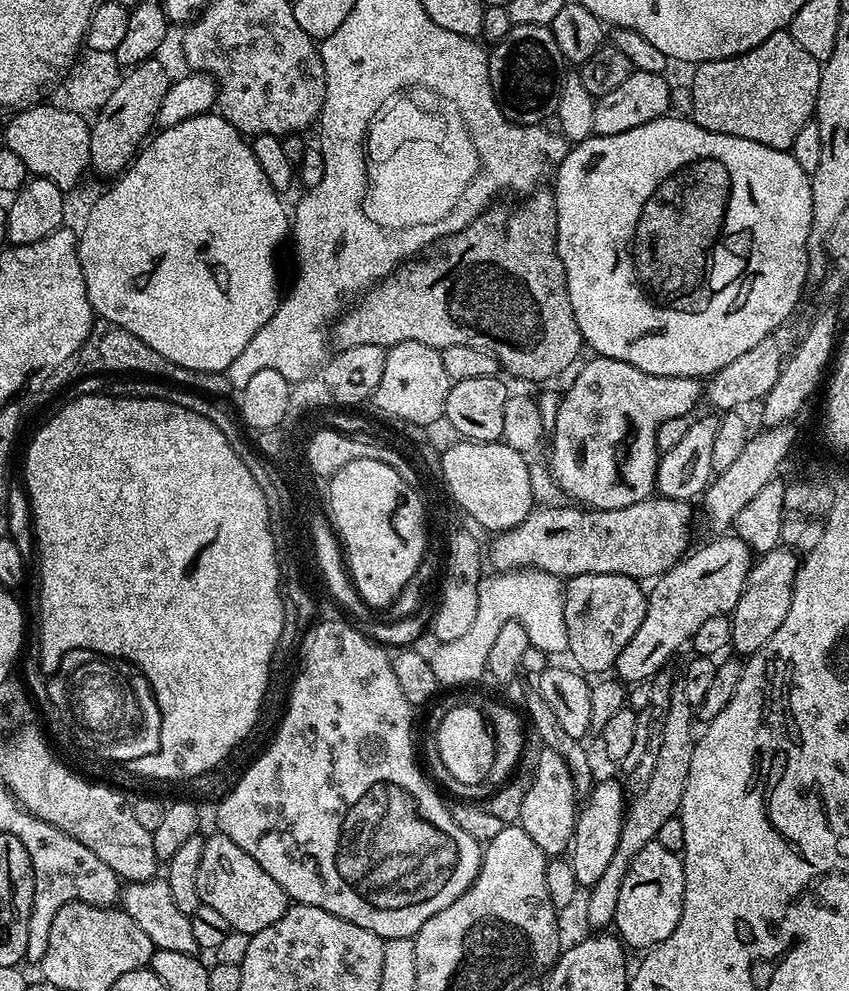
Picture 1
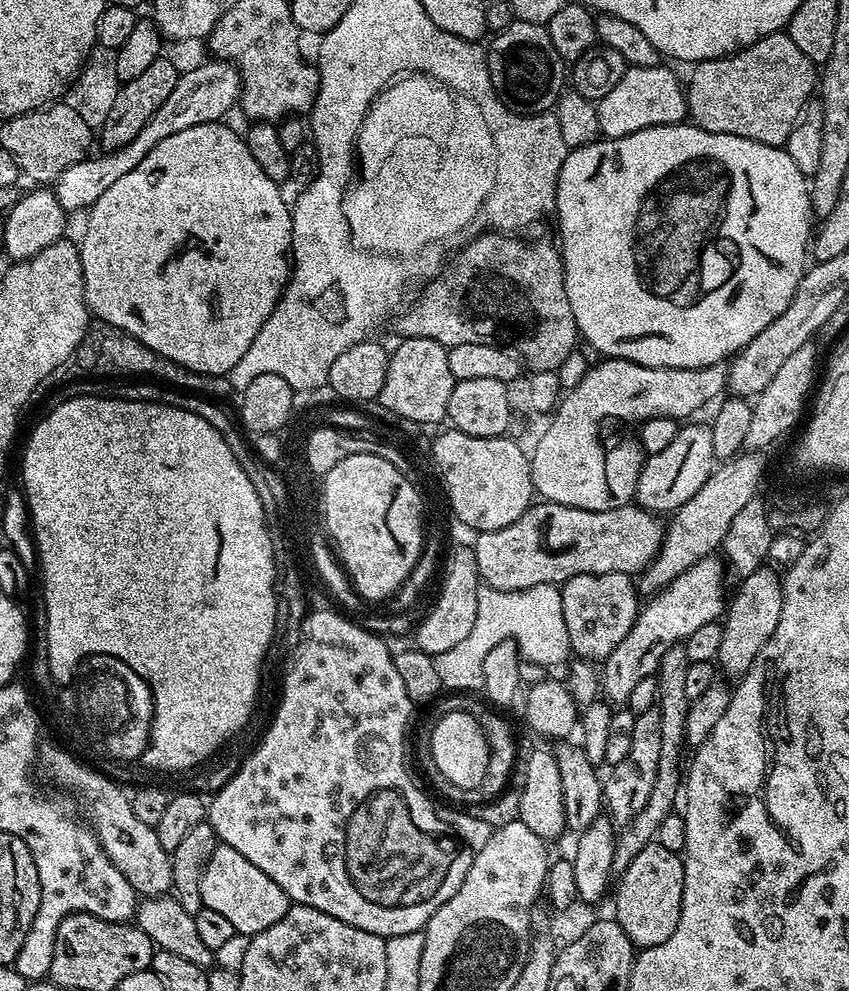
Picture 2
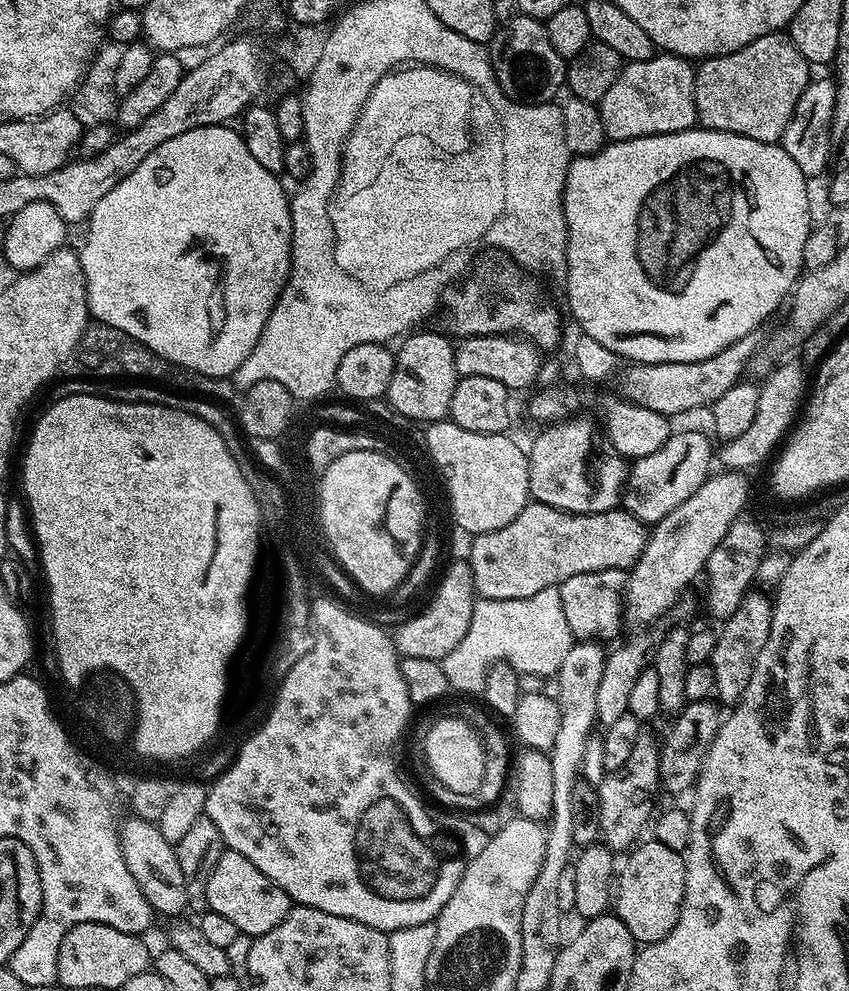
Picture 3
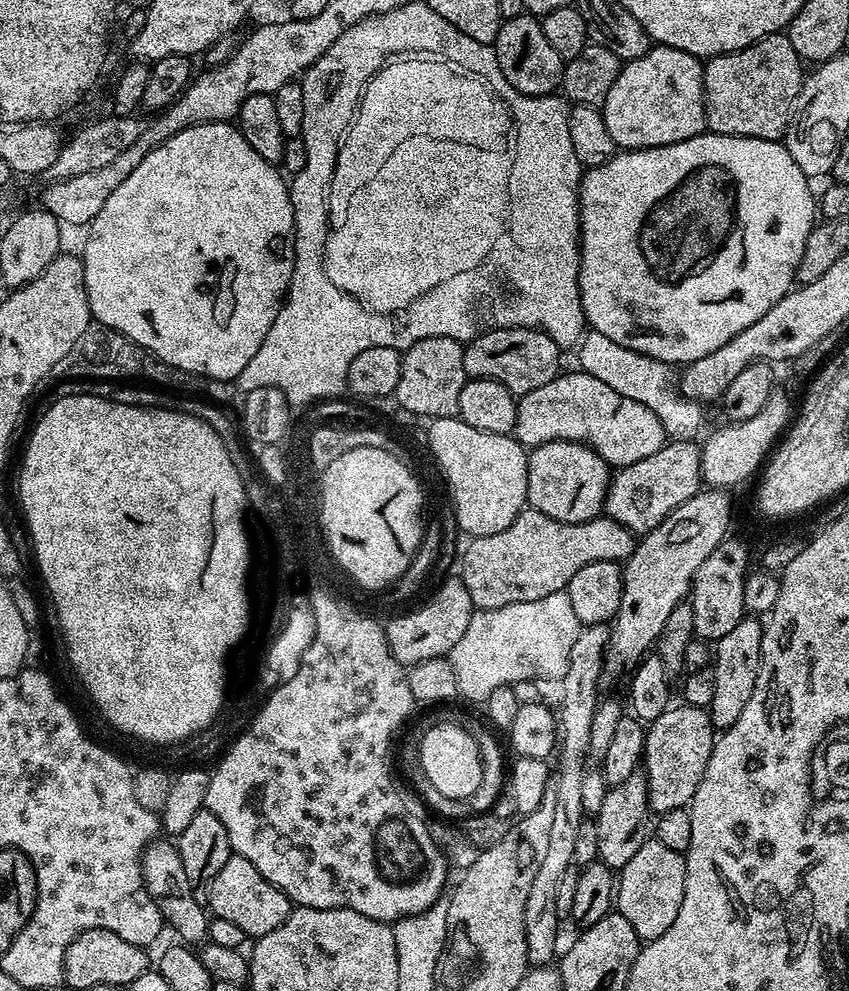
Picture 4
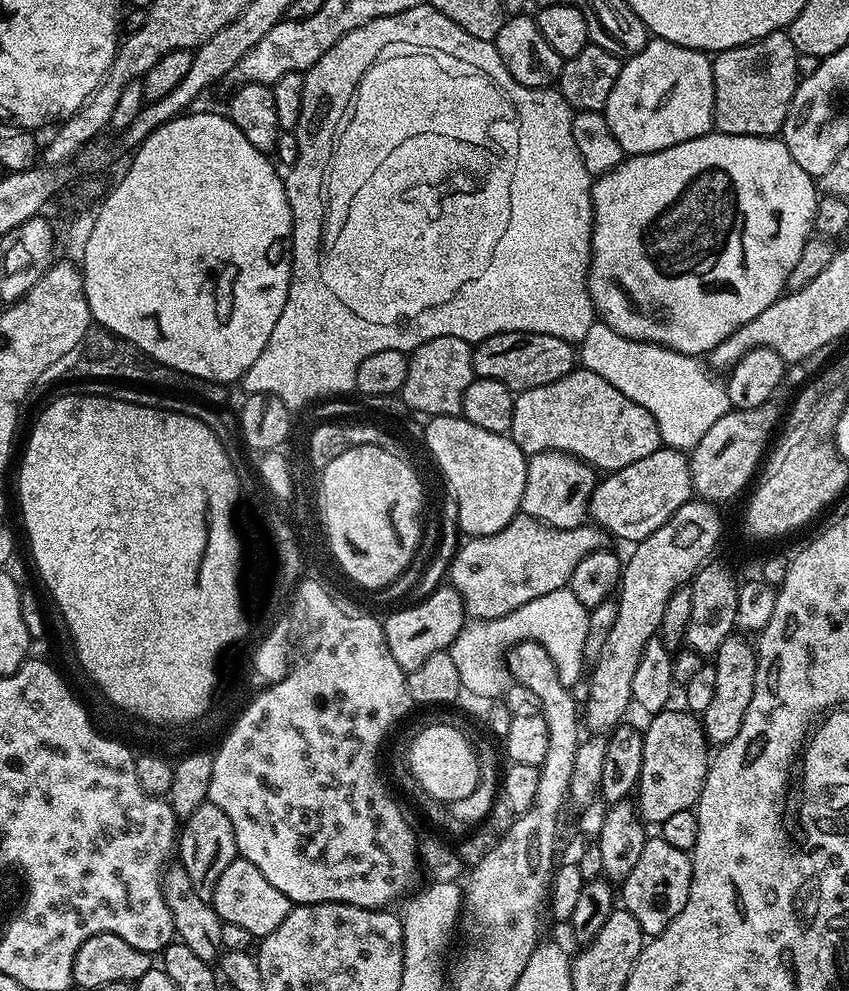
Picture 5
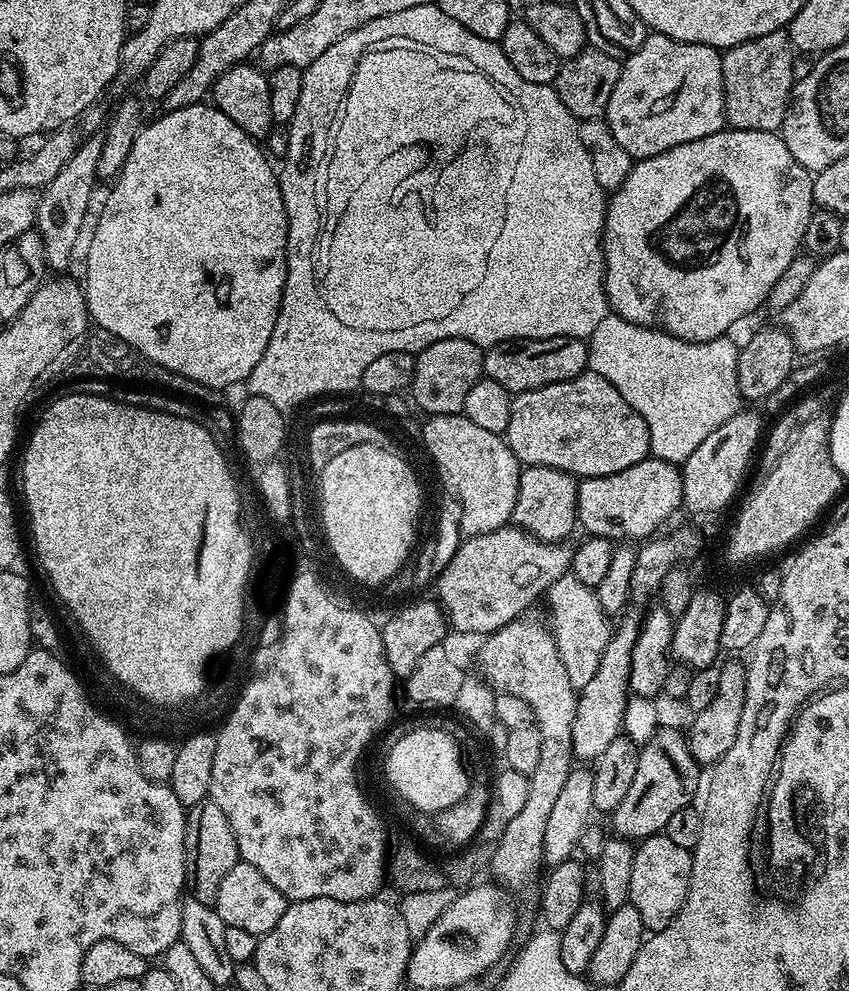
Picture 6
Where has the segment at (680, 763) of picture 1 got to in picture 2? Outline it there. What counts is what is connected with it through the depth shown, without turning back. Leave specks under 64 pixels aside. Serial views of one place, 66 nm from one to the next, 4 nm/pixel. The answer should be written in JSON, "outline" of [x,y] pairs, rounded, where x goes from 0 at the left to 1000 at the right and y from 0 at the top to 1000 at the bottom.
{"outline":[[[804,649],[789,652],[784,660],[780,660],[780,668],[775,672],[771,680],[777,724],[780,725],[780,758],[775,764],[775,782],[770,785],[770,793],[766,796],[766,805],[761,808],[761,813],[747,821],[747,825],[741,831],[734,832],[729,837],[723,854],[723,870],[721,871],[722,881],[729,882],[751,866],[761,854],[769,851],[773,846],[773,839],[781,827],[789,822],[797,814],[799,804],[803,799],[803,771],[801,775],[801,762],[808,756],[807,737],[809,720],[813,708],[808,704],[808,679],[813,677],[815,668],[809,664],[809,656]]]}

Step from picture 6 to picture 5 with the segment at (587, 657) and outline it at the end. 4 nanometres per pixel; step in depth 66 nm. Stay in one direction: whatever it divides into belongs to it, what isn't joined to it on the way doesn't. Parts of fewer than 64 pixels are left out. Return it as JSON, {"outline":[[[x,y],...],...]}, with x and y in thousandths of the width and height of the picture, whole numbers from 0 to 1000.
{"outline":[[[673,592],[638,599],[638,603],[629,603],[629,607],[620,607],[620,612],[610,612],[610,616],[585,626],[557,625],[542,637],[530,653],[535,672],[539,672],[542,693],[568,700],[580,707],[592,703],[601,690],[598,675],[595,673],[596,656],[616,646],[628,646],[630,650],[637,650],[643,660],[648,660],[660,687],[677,692],[683,681],[687,678],[689,681],[690,678],[688,666],[690,667],[693,656],[694,636],[694,615],[675,599]]]}

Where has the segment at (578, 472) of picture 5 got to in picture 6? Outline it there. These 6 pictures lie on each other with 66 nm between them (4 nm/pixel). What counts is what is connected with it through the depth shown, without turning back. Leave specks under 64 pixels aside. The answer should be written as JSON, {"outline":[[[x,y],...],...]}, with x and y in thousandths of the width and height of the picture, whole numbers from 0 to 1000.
{"outline":[[[643,470],[618,471],[610,486],[610,503],[605,507],[602,528],[616,537],[623,537],[629,543],[643,549],[668,546],[674,536],[680,536],[678,504],[680,481],[670,476],[653,474]]]}

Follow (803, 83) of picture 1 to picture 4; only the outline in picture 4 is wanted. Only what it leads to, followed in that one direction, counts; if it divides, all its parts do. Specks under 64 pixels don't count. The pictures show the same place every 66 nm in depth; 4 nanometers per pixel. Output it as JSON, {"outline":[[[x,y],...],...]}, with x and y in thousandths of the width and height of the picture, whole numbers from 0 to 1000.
{"outline":[[[927,34],[903,36],[868,52],[837,58],[829,68],[834,129],[847,137],[919,141],[928,131],[948,76],[948,66]]]}

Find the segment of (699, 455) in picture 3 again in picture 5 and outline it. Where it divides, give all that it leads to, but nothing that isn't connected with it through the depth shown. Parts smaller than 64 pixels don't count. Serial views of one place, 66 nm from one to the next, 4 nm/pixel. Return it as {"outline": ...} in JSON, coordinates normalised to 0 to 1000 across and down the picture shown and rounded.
{"outline":[[[779,450],[770,458],[751,462],[751,466],[715,477],[697,495],[693,520],[696,528],[710,533],[717,542],[753,547],[766,543],[775,531],[783,529],[816,501],[814,463],[802,453]]]}

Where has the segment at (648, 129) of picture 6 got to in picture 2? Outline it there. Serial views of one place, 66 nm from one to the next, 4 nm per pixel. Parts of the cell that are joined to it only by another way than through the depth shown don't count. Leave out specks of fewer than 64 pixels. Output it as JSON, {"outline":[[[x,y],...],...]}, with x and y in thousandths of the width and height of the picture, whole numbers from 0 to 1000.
{"outline":[[[781,64],[760,69],[741,68],[733,80],[714,99],[702,105],[702,118],[708,138],[722,141],[766,127],[800,125],[810,117],[810,98],[807,86]]]}

